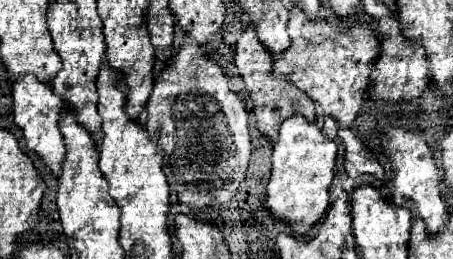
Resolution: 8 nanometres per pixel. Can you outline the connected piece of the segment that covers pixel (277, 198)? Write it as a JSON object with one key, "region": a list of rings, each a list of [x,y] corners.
{"region":[[[300,116],[284,120],[272,154],[272,176],[266,186],[266,208],[270,216],[282,220],[300,236],[306,236],[328,208],[328,188],[334,178],[336,152],[336,144],[322,134],[318,122],[308,122]]]}

